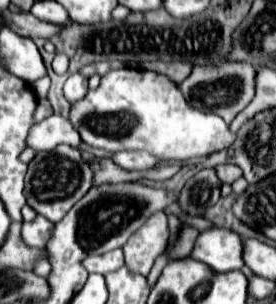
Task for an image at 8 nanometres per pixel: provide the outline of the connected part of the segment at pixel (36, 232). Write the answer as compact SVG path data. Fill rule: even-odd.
M37 216L33 222L25 222L23 224L23 240L29 244L29 246L39 246L43 248L47 244L47 240L51 238L51 228L55 224L49 222L47 218L43 216Z

